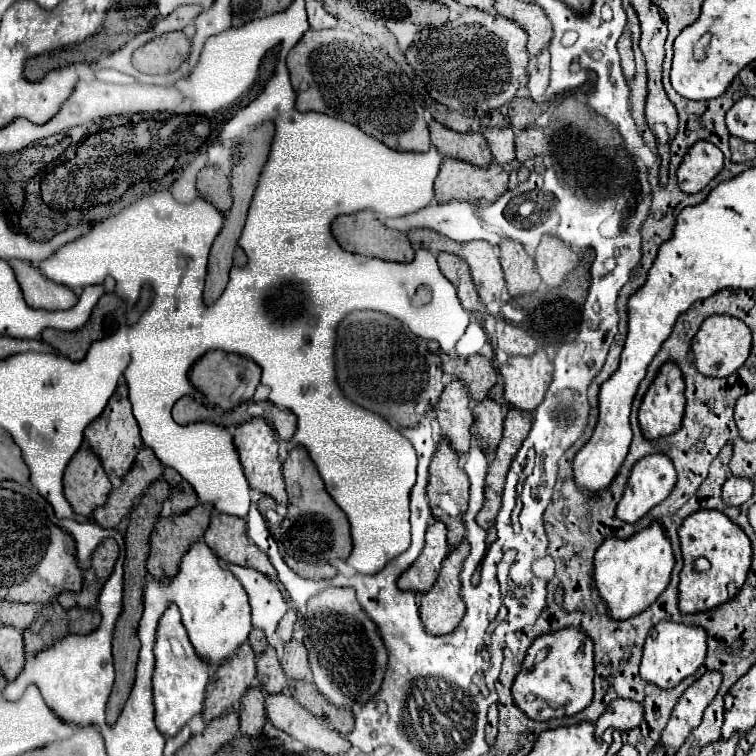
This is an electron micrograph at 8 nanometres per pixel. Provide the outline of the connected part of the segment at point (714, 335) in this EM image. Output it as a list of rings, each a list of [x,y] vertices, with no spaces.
[[[709,316],[701,324],[699,332],[693,336],[691,352],[695,356],[695,368],[703,376],[727,378],[745,364],[745,360],[751,352],[751,332],[741,320],[737,320],[733,316]]]

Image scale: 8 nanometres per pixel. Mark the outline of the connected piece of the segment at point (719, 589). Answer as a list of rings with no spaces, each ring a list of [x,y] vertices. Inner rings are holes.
[[[699,510],[685,518],[685,522],[679,528],[679,542],[681,542],[681,554],[683,554],[683,570],[681,570],[681,582],[679,582],[679,610],[681,614],[695,614],[695,612],[707,612],[723,602],[727,602],[729,596],[729,582],[737,586],[737,590],[743,586],[749,566],[751,566],[751,544],[749,538],[743,534],[743,530],[733,524],[725,514],[713,512],[713,510]],[[699,556],[705,556],[711,562],[711,568],[707,572],[695,572],[691,562]]]

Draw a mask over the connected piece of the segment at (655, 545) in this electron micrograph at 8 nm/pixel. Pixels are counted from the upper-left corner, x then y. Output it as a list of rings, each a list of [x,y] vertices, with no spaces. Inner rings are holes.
[[[657,522],[627,540],[607,538],[593,556],[593,582],[599,596],[607,604],[609,616],[613,620],[627,620],[649,608],[667,588],[673,564],[675,558],[669,538]]]

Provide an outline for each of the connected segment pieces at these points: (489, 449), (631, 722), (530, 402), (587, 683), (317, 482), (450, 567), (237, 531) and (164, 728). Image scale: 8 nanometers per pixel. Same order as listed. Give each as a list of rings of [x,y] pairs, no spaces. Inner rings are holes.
[[[485,398],[473,406],[473,418],[475,418],[473,430],[477,432],[481,446],[485,446],[485,454],[493,454],[503,436],[501,432],[505,416],[501,404],[491,398]]]
[[[613,700],[607,710],[601,714],[601,718],[595,724],[595,738],[601,738],[601,734],[607,728],[613,730],[631,730],[635,728],[643,718],[643,710],[639,702],[633,700]]]
[[[539,348],[533,356],[513,356],[501,368],[505,402],[517,406],[521,410],[535,410],[551,382],[553,364],[543,348]]]
[[[577,628],[559,630],[537,638],[527,650],[523,670],[511,686],[515,706],[535,722],[575,716],[591,704],[593,698],[593,644]]]
[[[295,446],[289,452],[283,464],[283,478],[287,484],[289,504],[287,504],[287,516],[281,524],[281,542],[287,554],[305,562],[329,562],[333,558],[345,560],[351,552],[347,516],[327,494],[317,468],[303,446]]]
[[[463,540],[455,550],[449,552],[449,556],[443,562],[443,568],[439,572],[437,582],[433,584],[433,588],[429,592],[423,594],[421,598],[421,606],[419,606],[419,614],[421,614],[421,622],[425,626],[425,630],[429,634],[447,634],[453,632],[457,628],[457,624],[461,622],[463,614],[465,614],[465,602],[461,600],[459,588],[461,588],[461,580],[459,580],[459,572],[463,568],[465,558],[469,556],[469,542]]]
[[[213,514],[211,524],[205,532],[207,546],[225,562],[249,566],[265,576],[269,576],[273,582],[277,580],[277,574],[273,570],[273,564],[269,562],[267,554],[261,552],[249,538],[247,538],[247,524],[239,516],[229,514]]]
[[[169,604],[157,626],[155,642],[155,672],[153,672],[153,702],[155,702],[155,726],[163,736],[175,736],[195,714],[203,710],[205,686],[209,682],[209,664],[197,656],[193,644],[187,638],[187,630],[181,622],[177,604]]]

